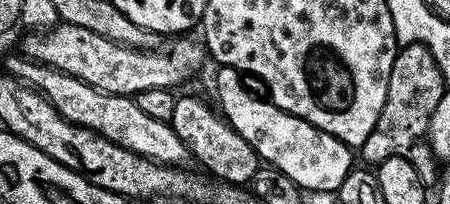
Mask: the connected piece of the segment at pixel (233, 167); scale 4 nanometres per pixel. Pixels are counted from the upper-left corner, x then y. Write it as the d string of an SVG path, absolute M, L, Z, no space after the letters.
M181 94L174 105L171 122L174 133L182 137L182 145L186 145L189 156L193 160L197 159L213 180L233 185L251 184L254 173L258 173L262 165L260 154L252 148L250 141L246 141L246 137L242 137L242 133L229 125L228 120L213 104L212 107L192 95Z

